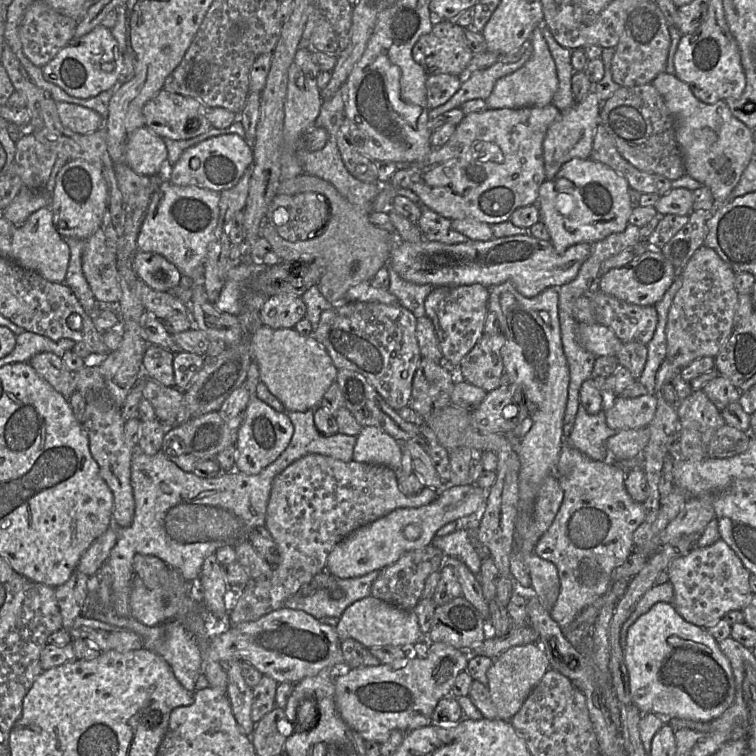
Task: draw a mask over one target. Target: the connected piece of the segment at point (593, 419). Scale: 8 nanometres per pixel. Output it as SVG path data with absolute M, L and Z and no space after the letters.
M579 404L567 442L592 460L609 461L606 447L608 438L620 430L611 429L606 423L605 408L597 414L588 414Z

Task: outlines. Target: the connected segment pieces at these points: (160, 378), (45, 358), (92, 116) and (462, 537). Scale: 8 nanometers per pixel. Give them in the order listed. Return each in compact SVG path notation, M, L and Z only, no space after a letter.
M149 344L142 359L143 374L165 386L174 387L174 354L160 346Z
M41 352L32 357L29 364L40 377L65 398L70 398L76 391L73 372L67 369L62 359L56 354Z
M56 103L62 124L78 134L96 132L102 126L101 116L94 110L71 103Z
M459 526L448 535L434 537L431 544L442 550L446 558L456 558L462 561L475 576L479 574L482 557L472 544L465 526Z

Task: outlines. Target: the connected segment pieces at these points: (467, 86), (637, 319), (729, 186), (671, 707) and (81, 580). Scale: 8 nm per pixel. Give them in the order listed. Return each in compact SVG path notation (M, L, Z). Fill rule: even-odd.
M530 45L527 50L517 62L503 63L499 61L487 69L464 77L460 89L445 104L428 110L430 120L453 109L460 108L470 100L486 100L492 93L498 79L514 73L529 60L533 51L532 46Z
M597 286L585 295L595 309L597 323L610 328L622 342L647 345L653 338L658 322L654 305L627 303L602 292Z
M663 72L652 81L652 85L663 97L673 116L676 139L682 152L686 175L711 190L715 207L728 204L725 203L727 197L737 186L753 158L754 130L738 120L725 101L714 104L700 101L689 85L675 75Z
M657 602L646 613L640 615L629 627L624 648L624 660L629 675L630 696L640 711L651 712L664 719L685 718L708 722L719 718L735 700L735 681L730 661L721 651L718 641L704 628L684 620L671 603Z
M74 570L70 578L55 588L55 596L62 616L62 629L69 631L75 619L81 616L87 597L89 576Z

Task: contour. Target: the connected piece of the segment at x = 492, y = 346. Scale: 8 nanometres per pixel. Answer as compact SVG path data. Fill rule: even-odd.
M483 333L474 347L463 357L456 373L457 377L486 392L500 386L500 377L504 372L501 349L505 336Z

